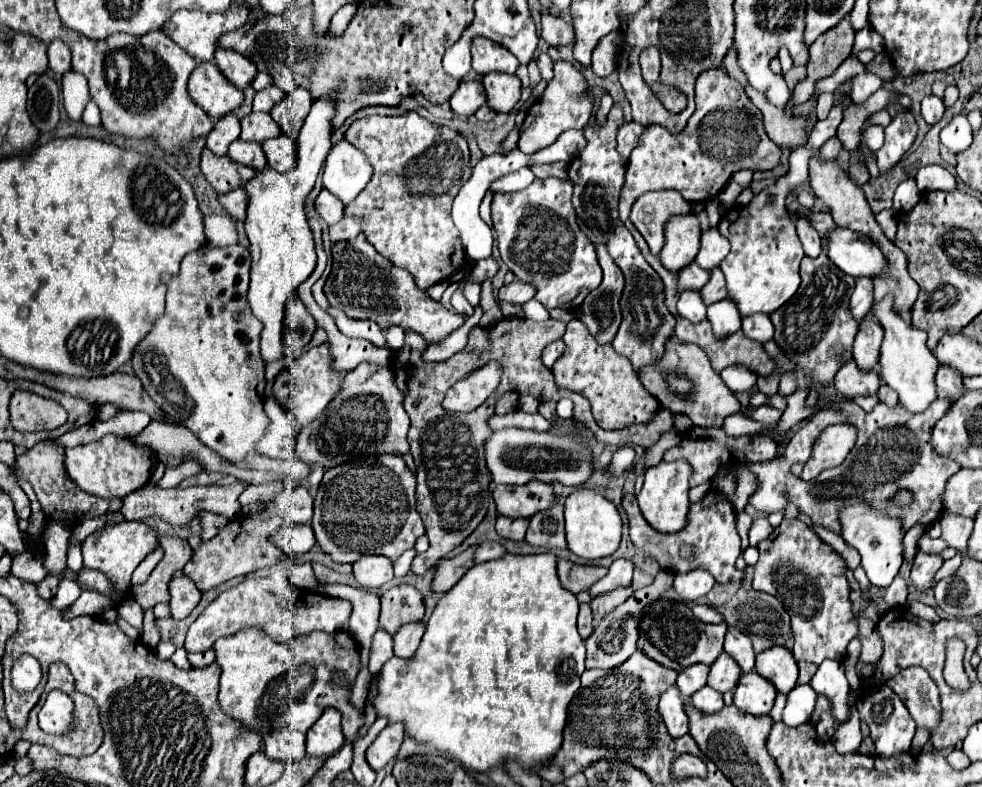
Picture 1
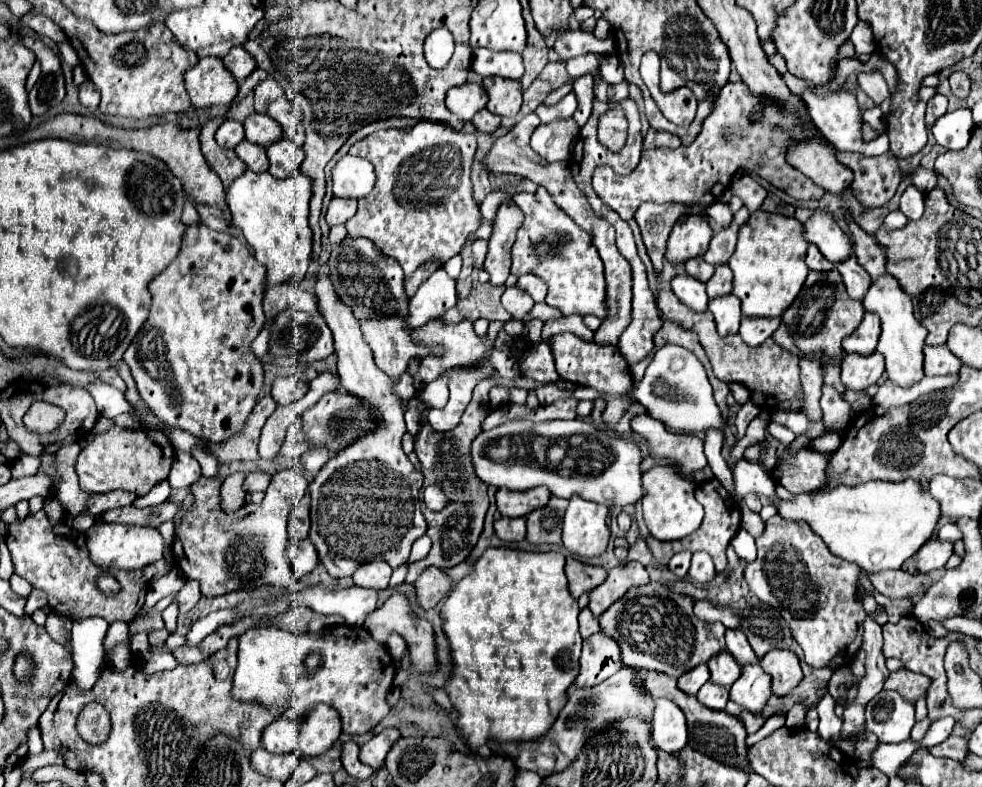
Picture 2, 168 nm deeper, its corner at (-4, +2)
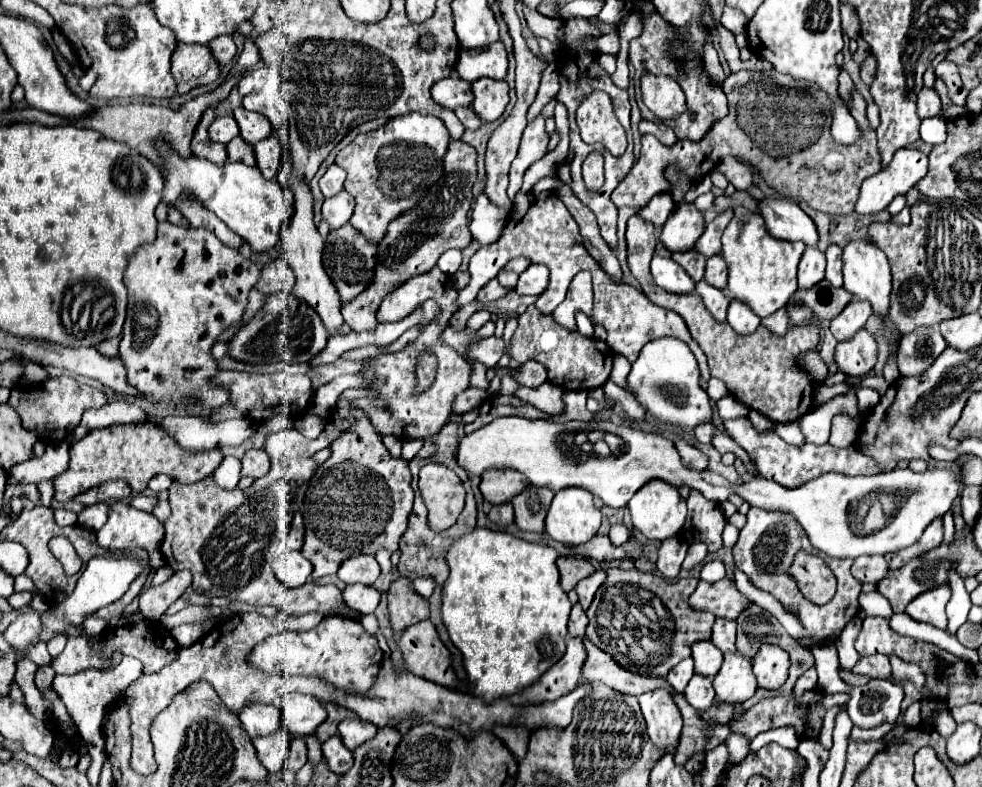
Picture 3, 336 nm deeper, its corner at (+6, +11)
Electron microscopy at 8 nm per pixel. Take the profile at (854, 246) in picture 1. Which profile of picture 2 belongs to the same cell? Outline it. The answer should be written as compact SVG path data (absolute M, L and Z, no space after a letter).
M817 210L805 222L805 232L807 232L807 240L815 244L821 250L821 254L833 264L841 264L847 258L855 256L855 246L849 234L845 234L841 226L821 210Z

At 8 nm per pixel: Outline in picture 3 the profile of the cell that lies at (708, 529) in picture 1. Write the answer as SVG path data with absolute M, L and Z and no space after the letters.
M691 491L687 499L687 507L689 507L689 515L681 535L689 543L695 543L695 541L707 543L711 553L721 549L723 545L721 533L723 533L723 527L727 525L727 519L721 507L707 501L701 493L695 493L695 491Z

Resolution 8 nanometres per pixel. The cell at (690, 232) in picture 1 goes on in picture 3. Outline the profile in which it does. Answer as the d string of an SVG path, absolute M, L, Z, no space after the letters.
M681 203L671 211L659 239L671 253L687 251L695 247L703 231L705 231L703 213L691 203Z

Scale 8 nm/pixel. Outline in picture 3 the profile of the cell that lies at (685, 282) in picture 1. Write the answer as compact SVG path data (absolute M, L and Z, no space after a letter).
M691 249L691 251L683 251L683 253L673 253L671 259L673 259L675 263L679 263L679 265L685 269L685 273L687 273L695 283L703 279L707 257L701 255L699 251Z

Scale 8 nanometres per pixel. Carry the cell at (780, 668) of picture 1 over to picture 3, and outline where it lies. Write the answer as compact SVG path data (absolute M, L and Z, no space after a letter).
M765 645L753 657L753 673L757 677L759 687L777 691L787 681L789 671L789 655L777 645Z

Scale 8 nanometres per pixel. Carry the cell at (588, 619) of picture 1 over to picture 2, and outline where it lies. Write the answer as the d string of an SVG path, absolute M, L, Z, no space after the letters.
M583 608L579 614L579 626L581 626L581 636L589 638L591 634L599 632L599 620L593 616L593 612L589 608Z

